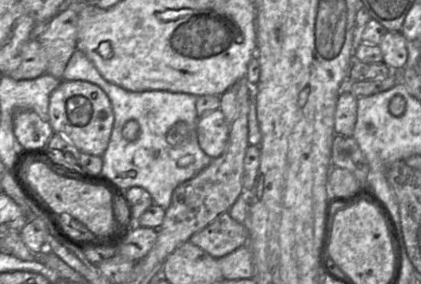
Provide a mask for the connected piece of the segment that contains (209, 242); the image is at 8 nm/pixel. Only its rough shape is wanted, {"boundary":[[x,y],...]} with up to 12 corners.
{"boundary":[[222,213],[189,242],[219,259],[244,246],[245,225]]}

